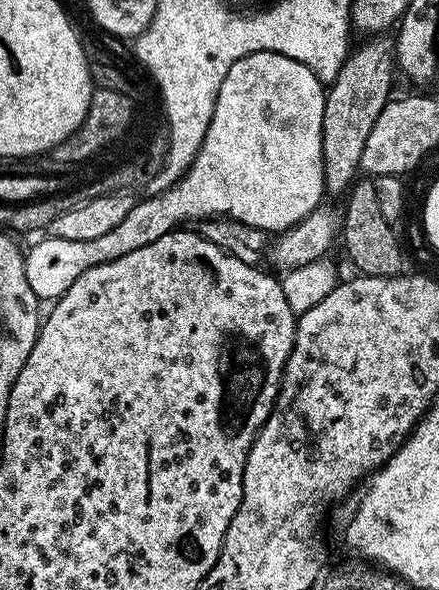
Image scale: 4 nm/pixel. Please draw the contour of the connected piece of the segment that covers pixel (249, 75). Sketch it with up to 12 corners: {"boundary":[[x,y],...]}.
{"boundary":[[247,54],[185,175],[100,238],[46,235],[27,286],[91,266],[188,220],[280,234],[326,195],[326,85]]}

